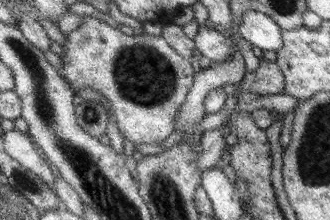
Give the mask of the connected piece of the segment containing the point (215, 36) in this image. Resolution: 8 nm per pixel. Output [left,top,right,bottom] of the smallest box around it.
[193,25,233,64]

